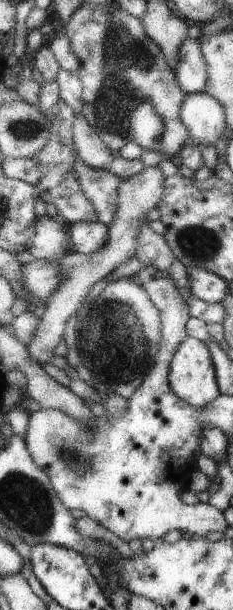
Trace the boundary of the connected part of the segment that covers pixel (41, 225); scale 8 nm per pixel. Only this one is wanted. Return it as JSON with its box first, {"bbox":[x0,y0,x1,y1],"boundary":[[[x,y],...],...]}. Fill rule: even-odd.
{"bbox":[29,215,69,260],"boundary":[[[47,215],[38,217],[29,252],[38,260],[60,257],[60,255],[69,252],[68,236],[66,226],[59,219]]]}

